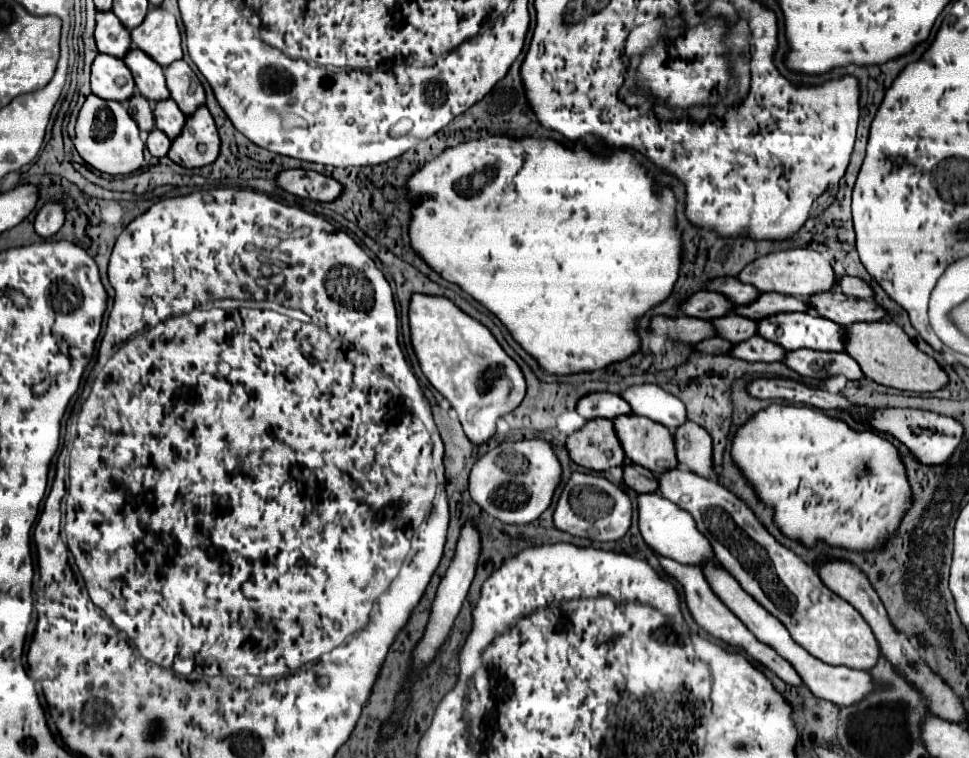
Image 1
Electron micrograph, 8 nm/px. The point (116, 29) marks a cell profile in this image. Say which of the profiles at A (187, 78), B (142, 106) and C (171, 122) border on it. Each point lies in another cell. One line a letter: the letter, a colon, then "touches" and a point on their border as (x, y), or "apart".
A: apart
B: apart
C: apart

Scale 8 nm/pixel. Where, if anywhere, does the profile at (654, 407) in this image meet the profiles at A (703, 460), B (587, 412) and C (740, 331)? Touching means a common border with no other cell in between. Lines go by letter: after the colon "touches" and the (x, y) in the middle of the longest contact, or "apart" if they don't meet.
A: touches (679, 424)
B: touches (626, 403)
C: apart

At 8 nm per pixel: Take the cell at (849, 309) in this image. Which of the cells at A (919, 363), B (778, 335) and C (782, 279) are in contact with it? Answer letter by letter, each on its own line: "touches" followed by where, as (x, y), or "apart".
A: touches (866, 321)
B: touches (826, 318)
C: touches (819, 292)

